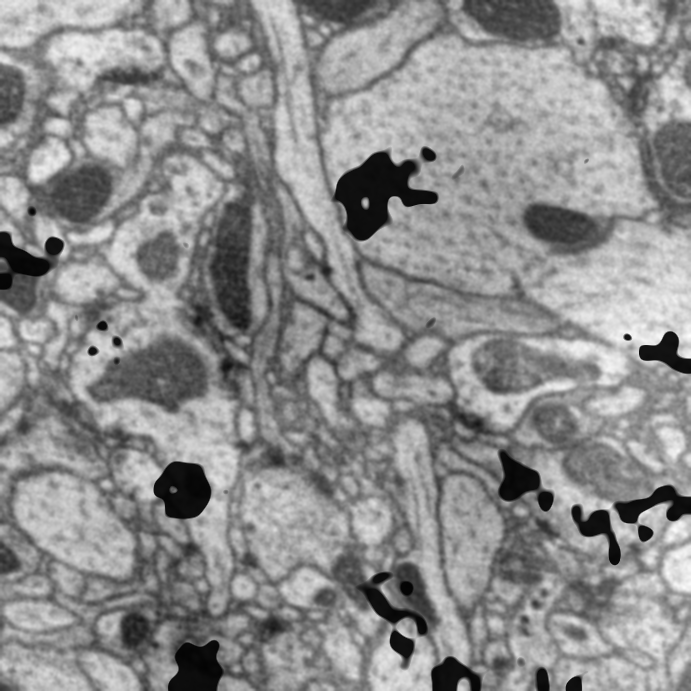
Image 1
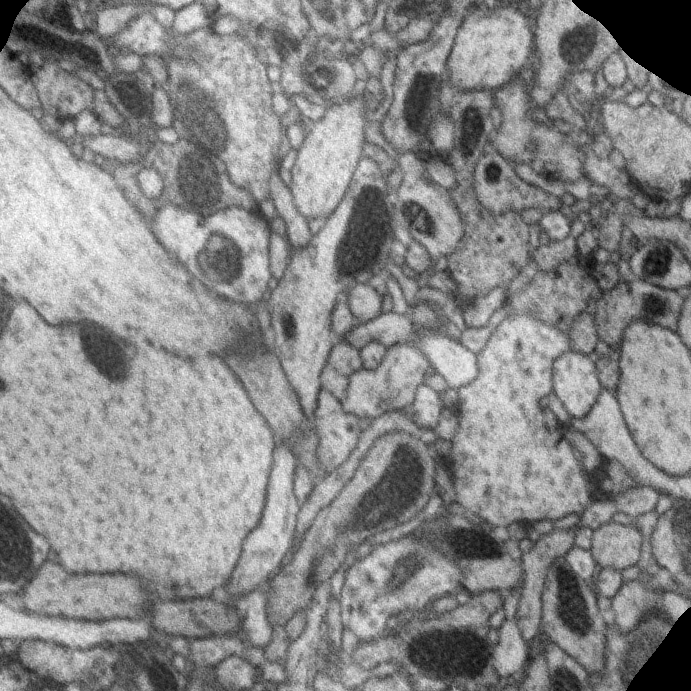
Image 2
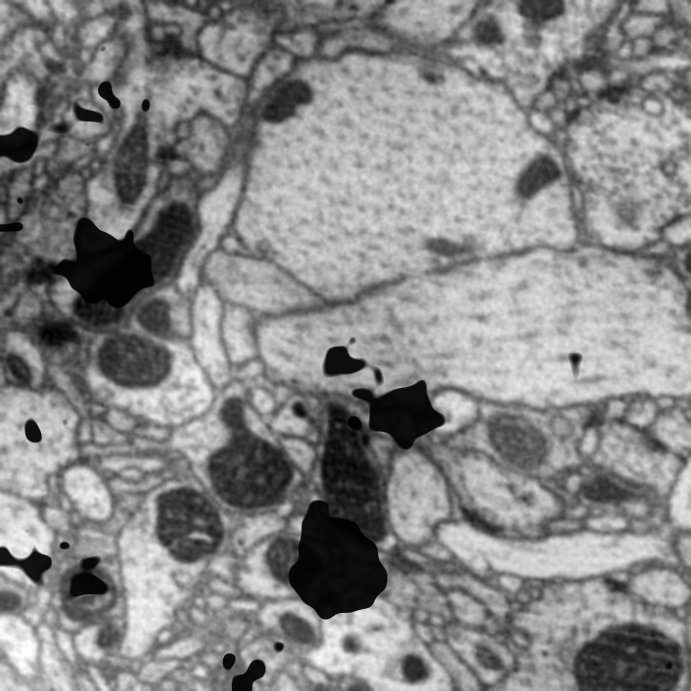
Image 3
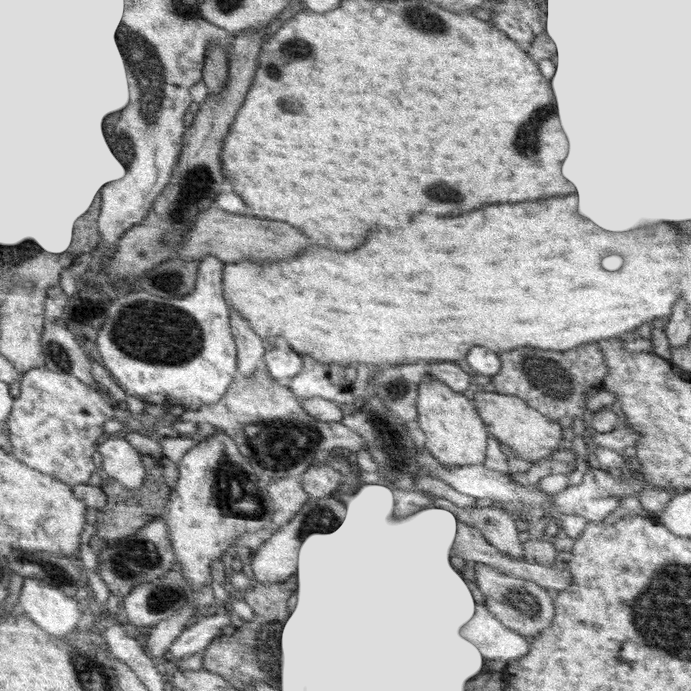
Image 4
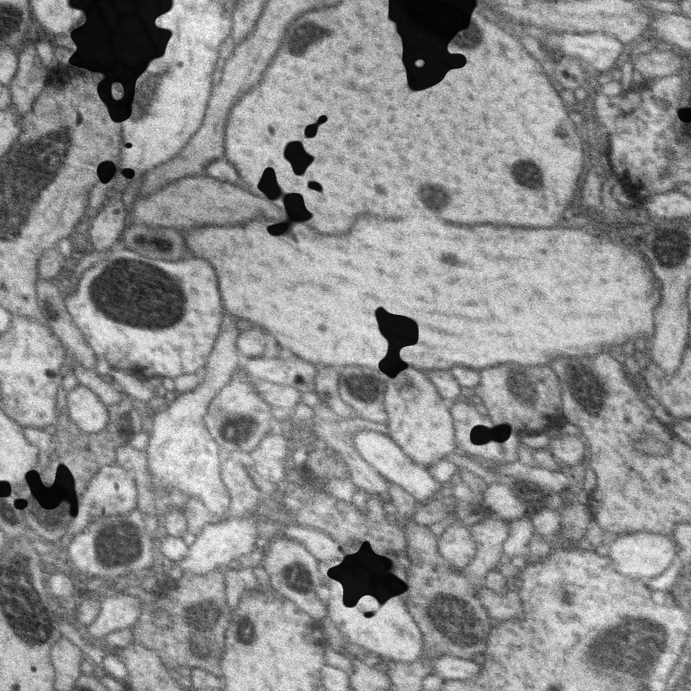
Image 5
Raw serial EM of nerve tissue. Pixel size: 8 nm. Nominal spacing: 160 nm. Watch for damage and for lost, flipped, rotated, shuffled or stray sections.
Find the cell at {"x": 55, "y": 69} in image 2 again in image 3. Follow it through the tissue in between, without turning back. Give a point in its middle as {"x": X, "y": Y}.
{"x": 679, "y": 435}

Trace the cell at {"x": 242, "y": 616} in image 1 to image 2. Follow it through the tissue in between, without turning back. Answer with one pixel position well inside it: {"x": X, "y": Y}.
{"x": 674, "y": 229}

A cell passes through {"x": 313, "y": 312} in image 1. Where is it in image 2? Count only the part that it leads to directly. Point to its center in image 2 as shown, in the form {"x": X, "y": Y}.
{"x": 389, "y": 386}

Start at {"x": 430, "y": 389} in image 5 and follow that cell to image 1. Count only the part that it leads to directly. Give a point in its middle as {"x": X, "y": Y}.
{"x": 474, "y": 530}

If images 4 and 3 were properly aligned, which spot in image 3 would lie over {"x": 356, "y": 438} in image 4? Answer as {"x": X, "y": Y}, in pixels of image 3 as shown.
{"x": 317, "y": 479}

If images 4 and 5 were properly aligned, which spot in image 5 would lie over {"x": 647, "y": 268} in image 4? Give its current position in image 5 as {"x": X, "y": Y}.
{"x": 640, "y": 308}

